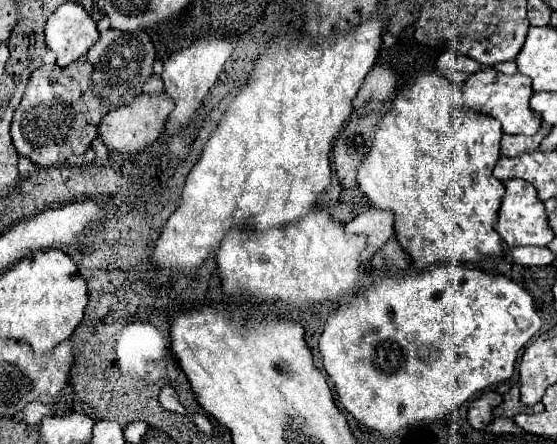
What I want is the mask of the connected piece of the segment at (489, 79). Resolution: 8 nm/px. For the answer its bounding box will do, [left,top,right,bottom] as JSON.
[463,67,541,135]

